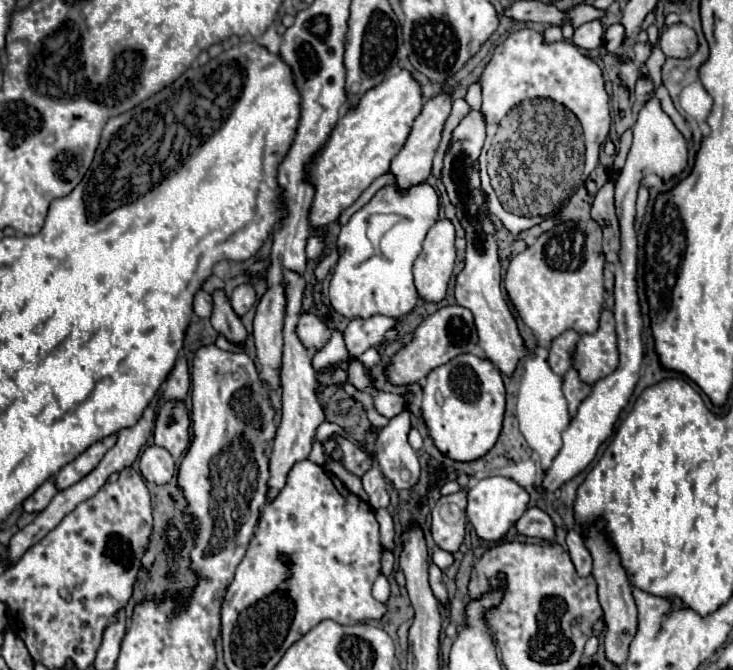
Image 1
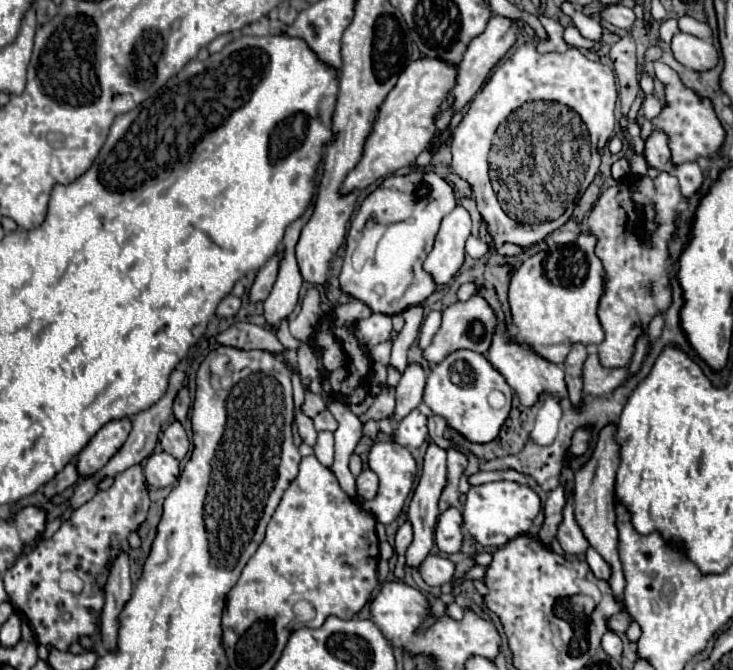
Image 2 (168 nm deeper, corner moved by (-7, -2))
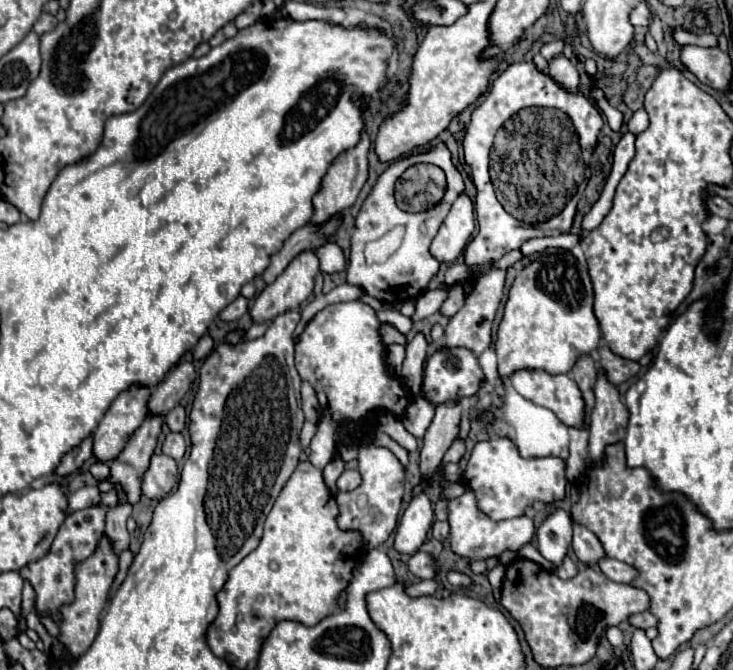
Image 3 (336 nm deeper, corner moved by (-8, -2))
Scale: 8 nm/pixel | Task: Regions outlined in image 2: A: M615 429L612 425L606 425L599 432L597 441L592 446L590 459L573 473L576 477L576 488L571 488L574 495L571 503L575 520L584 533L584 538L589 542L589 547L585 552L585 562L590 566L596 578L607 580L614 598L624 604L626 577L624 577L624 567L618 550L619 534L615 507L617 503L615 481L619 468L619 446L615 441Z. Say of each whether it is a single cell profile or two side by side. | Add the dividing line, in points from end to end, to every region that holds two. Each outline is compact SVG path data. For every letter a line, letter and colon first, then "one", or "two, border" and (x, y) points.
A: two, border (589, 547), (609, 566), (610, 574), (607, 579)

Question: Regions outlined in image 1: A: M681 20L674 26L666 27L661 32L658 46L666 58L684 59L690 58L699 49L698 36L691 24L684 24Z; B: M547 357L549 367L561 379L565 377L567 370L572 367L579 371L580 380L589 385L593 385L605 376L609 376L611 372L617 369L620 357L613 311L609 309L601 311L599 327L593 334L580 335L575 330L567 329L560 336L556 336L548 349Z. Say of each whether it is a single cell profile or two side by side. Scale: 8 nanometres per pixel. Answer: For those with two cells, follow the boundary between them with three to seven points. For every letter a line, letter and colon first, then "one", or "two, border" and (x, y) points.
A: one
B: two, border (580, 335), (572, 353), (572, 366)

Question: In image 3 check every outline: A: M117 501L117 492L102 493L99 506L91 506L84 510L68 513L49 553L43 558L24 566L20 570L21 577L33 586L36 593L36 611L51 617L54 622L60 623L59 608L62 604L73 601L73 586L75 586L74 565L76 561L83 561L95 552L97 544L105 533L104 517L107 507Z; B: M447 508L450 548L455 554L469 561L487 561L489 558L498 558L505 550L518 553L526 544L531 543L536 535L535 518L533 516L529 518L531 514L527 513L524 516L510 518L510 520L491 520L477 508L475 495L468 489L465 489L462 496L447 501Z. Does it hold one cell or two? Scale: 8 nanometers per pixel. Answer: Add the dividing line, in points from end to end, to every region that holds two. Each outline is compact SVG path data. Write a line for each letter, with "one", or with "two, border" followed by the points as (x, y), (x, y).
A: one
B: one

